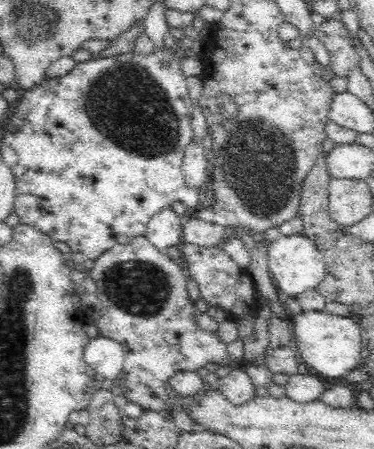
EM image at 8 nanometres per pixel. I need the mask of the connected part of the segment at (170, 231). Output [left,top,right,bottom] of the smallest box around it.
[144,206,184,254]

